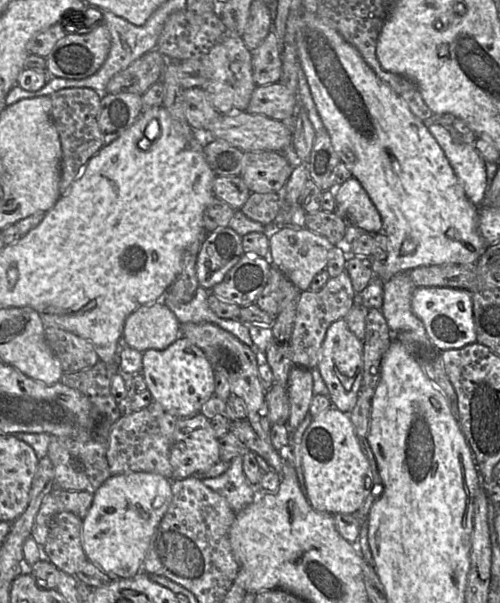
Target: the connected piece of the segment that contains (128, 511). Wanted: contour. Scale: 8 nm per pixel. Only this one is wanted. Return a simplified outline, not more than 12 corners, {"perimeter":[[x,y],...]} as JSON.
{"perimeter":[[112,475],[82,519],[82,546],[133,578],[172,501],[172,481]]}

